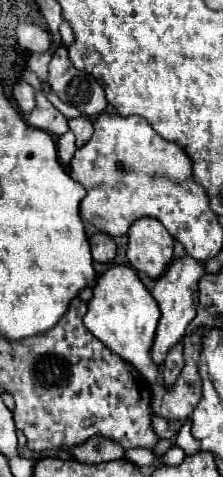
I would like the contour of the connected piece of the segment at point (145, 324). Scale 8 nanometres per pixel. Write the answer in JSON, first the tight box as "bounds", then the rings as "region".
{"bounds":[83,265,159,383],"region":[[[113,265],[103,275],[97,277],[93,287],[93,297],[87,301],[87,313],[83,317],[85,327],[99,341],[103,341],[113,353],[129,361],[151,383],[159,379],[159,369],[153,365],[149,357],[157,321],[159,321],[157,301],[141,283],[135,269],[127,265]]]}

